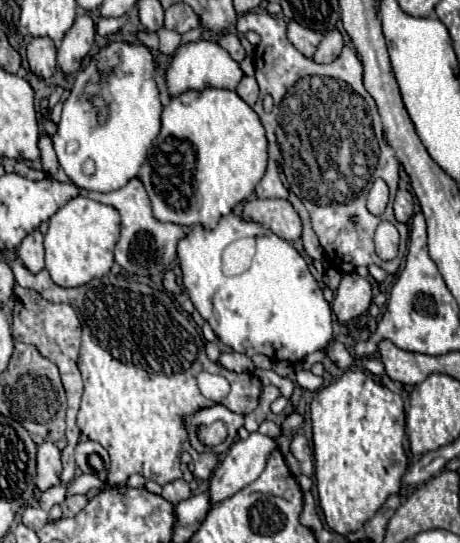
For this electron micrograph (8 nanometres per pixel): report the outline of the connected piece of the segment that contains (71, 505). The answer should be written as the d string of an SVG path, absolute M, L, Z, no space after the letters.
M75 494L75 496L65 498L65 502L61 504L63 516L75 516L85 504L87 504L87 496L85 494Z

